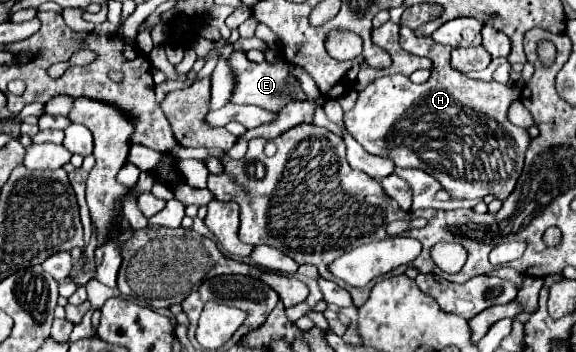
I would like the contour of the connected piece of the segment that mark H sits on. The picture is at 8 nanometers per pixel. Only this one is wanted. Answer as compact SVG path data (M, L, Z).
M406 26L400 28L400 44L410 54L434 60L434 68L428 82L412 84L406 76L378 78L358 94L354 108L344 112L342 120L346 124L346 130L356 138L356 142L362 144L366 152L392 158L396 166L420 168L432 174L444 186L444 190L452 194L452 198L484 198L492 194L494 198L504 202L512 194L518 176L522 174L524 154L532 140L528 130L512 126L512 122L508 120L508 108L514 100L520 98L520 88L516 84L498 84L468 78L466 74L450 66L450 46L438 44L430 36L418 38Z

